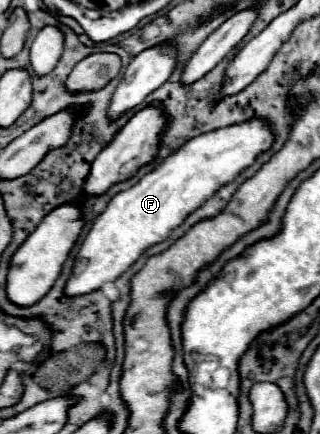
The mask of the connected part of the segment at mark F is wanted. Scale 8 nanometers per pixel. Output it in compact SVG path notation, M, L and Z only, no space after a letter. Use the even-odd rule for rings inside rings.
M251 119L239 125L203 133L181 145L153 171L149 171L137 185L117 193L93 219L91 229L75 259L71 277L65 285L65 295L89 295L99 291L105 283L115 281L141 257L147 247L161 243L175 227L185 221L189 213L201 207L219 187L231 183L257 159L259 153L267 151L271 143L273 133L269 123L263 119Z

